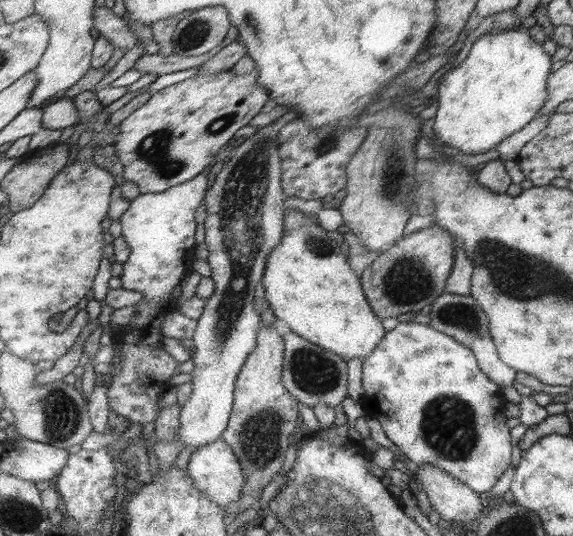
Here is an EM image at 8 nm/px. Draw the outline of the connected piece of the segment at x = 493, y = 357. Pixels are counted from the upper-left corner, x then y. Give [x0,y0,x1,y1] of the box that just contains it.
[429,291,517,387]

